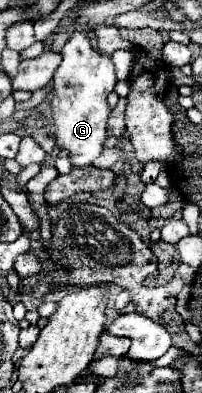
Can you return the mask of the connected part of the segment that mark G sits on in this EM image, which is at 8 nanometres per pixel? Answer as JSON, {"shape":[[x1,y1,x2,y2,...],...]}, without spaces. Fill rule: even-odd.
{"shape":[[74,32,72,38,62,48,62,64,54,72,52,92,50,92,50,116,46,120,46,130,54,138,60,150,68,152,68,160,74,168,90,166,104,150,104,140,108,138,108,118,112,108,106,96,114,90,116,74,110,56,96,52,86,34]]}

